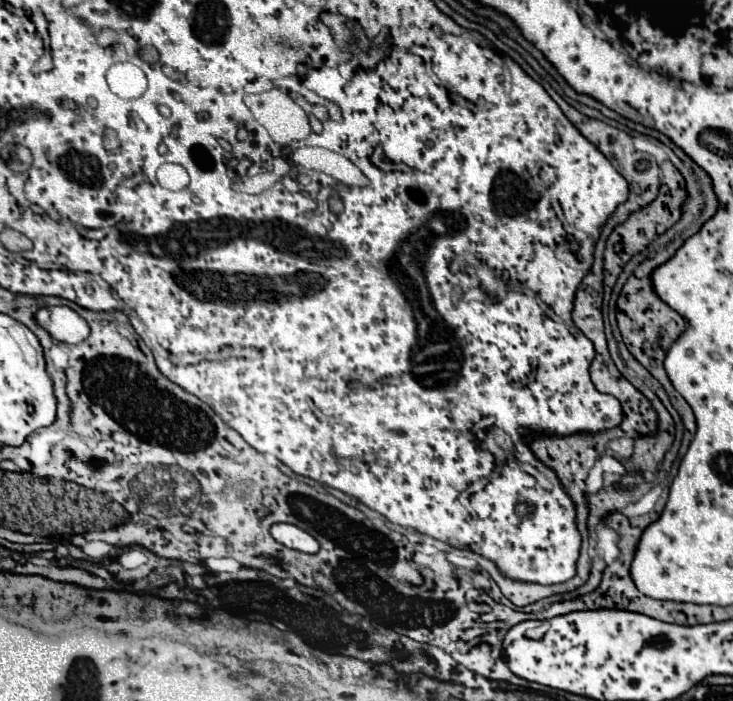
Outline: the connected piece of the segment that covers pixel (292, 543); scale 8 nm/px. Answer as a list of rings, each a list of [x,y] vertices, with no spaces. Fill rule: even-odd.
[[[274,523],[270,527],[270,533],[278,543],[282,543],[290,549],[302,551],[302,553],[316,553],[320,549],[318,541],[310,533],[306,533],[304,529],[296,527],[296,525],[290,525],[290,523]]]

